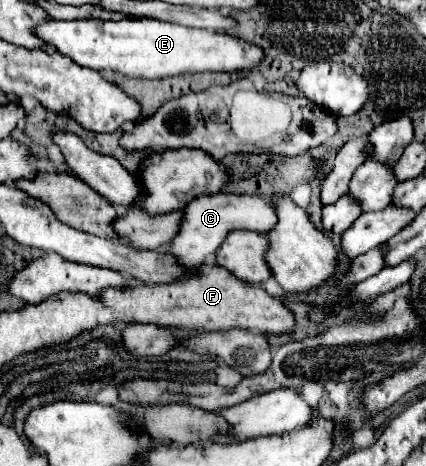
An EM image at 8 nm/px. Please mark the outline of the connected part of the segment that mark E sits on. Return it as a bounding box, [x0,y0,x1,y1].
[32,16,262,78]

